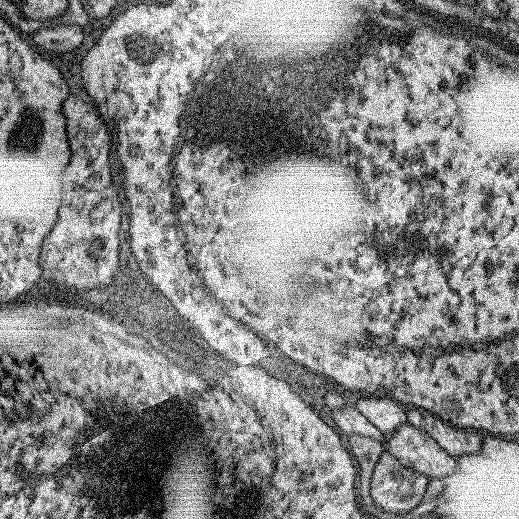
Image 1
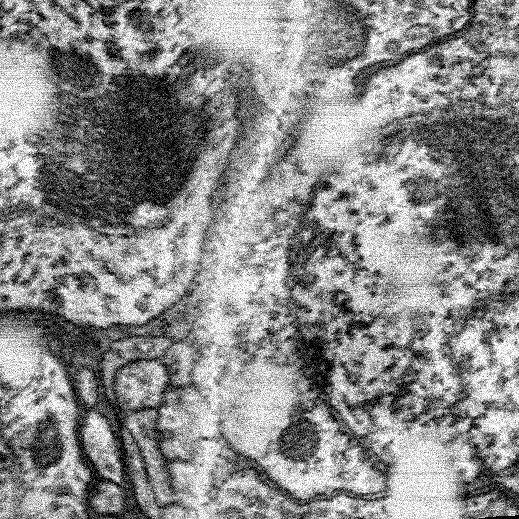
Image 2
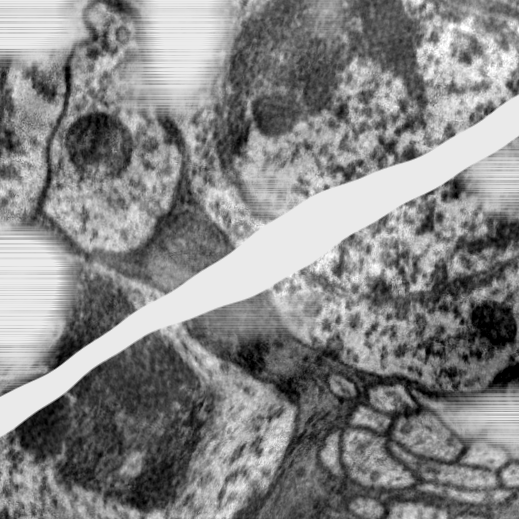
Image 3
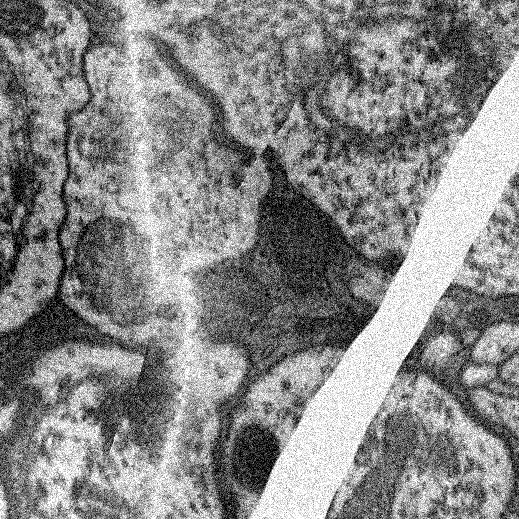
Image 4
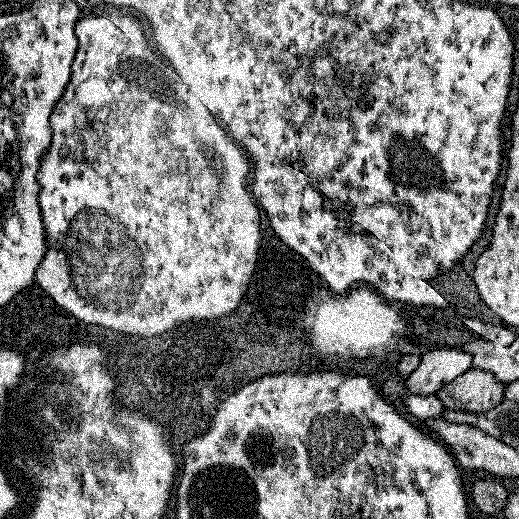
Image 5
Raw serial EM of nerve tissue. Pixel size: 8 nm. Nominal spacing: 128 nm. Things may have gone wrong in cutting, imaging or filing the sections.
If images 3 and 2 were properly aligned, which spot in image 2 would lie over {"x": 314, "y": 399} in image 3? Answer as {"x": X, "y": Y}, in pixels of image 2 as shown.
{"x": 182, "y": 315}

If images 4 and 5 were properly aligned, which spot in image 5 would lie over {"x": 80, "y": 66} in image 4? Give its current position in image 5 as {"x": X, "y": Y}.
{"x": 66, "y": 47}

